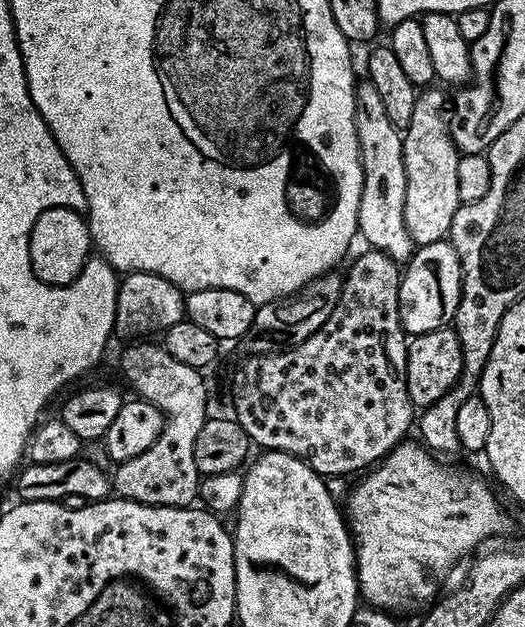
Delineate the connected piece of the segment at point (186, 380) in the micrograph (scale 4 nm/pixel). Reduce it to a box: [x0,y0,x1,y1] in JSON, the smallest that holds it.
[111,341,207,507]

